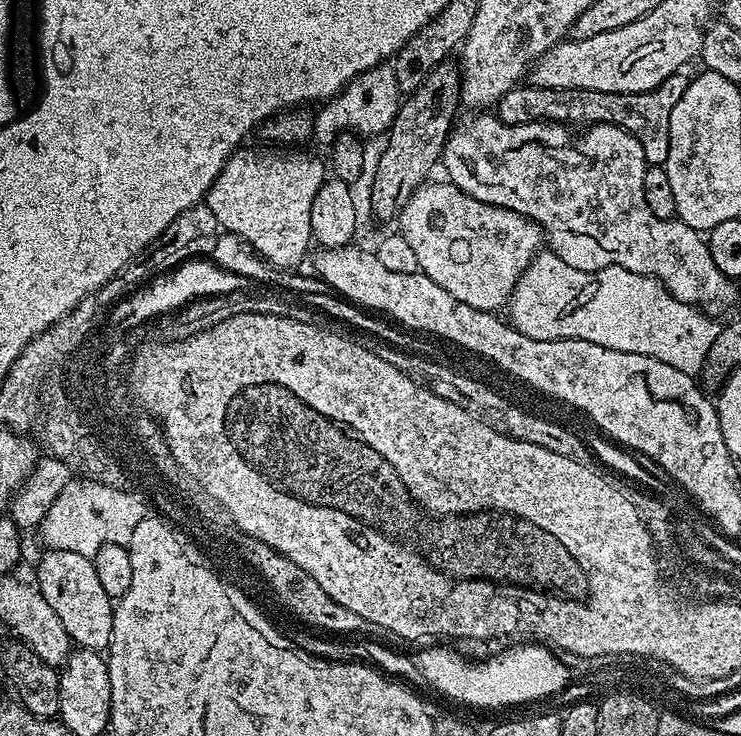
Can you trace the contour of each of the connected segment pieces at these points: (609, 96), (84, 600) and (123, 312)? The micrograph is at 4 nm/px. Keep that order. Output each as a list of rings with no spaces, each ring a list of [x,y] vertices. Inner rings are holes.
[[[676,72],[653,92],[599,92],[598,90],[562,90],[561,88],[534,88],[517,86],[500,100],[498,119],[503,124],[535,124],[555,122],[569,126],[594,124],[619,124],[638,137],[644,148],[644,158],[649,165],[663,166],[670,150],[670,110],[686,94],[689,77]]]
[[[48,548],[45,553],[36,568],[34,580],[46,602],[50,602],[54,614],[58,614],[62,626],[66,626],[66,634],[70,634],[73,645],[93,650],[107,649],[112,640],[114,600],[98,582],[93,557],[53,548]]]
[[[188,258],[177,263],[171,270],[157,275],[147,286],[117,299],[112,306],[116,312],[120,312],[120,321],[147,325],[154,321],[157,316],[176,312],[177,309],[200,297],[230,295],[231,292],[239,292],[244,288],[243,284],[246,284],[246,280],[243,276],[228,271],[211,259],[196,259],[200,258]],[[186,266],[188,270],[186,270]]]

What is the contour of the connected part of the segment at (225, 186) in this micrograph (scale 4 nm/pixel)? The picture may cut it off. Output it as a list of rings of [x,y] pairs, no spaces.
[[[242,146],[238,148],[229,157],[228,162],[224,169],[218,174],[216,181],[210,186],[208,195],[206,197],[206,203],[210,210],[214,210],[214,218],[218,218],[221,229],[225,233],[232,233],[238,238],[244,240],[244,243],[248,245],[261,259],[267,261],[272,268],[276,270],[292,270],[300,264],[309,255],[308,247],[313,247],[314,241],[312,239],[312,231],[310,230],[310,210],[314,206],[314,198],[318,194],[318,190],[324,184],[326,179],[326,164],[319,160],[316,156],[311,156],[310,153],[304,152],[308,150],[293,150],[288,146],[260,146],[264,148],[248,148],[249,146]]]

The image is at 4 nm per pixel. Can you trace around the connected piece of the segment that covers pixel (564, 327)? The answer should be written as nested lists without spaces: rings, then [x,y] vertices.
[[[551,250],[537,252],[528,269],[520,275],[520,281],[512,292],[511,308],[510,323],[522,334],[526,334],[526,338],[585,340],[610,350],[622,350],[626,354],[646,354],[694,378],[703,373],[706,354],[721,329],[719,323],[712,321],[715,319],[711,315],[705,314],[695,304],[684,304],[674,298],[653,276],[634,274],[618,266],[593,272],[574,270],[574,266],[566,266],[566,262],[562,262],[562,258],[558,258],[558,254]]]

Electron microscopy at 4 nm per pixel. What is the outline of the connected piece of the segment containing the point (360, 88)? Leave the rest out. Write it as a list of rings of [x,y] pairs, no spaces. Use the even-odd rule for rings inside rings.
[[[385,62],[352,79],[339,96],[327,101],[314,116],[315,143],[331,146],[341,132],[355,133],[361,138],[387,133],[402,103],[402,89],[396,82],[396,69]]]

